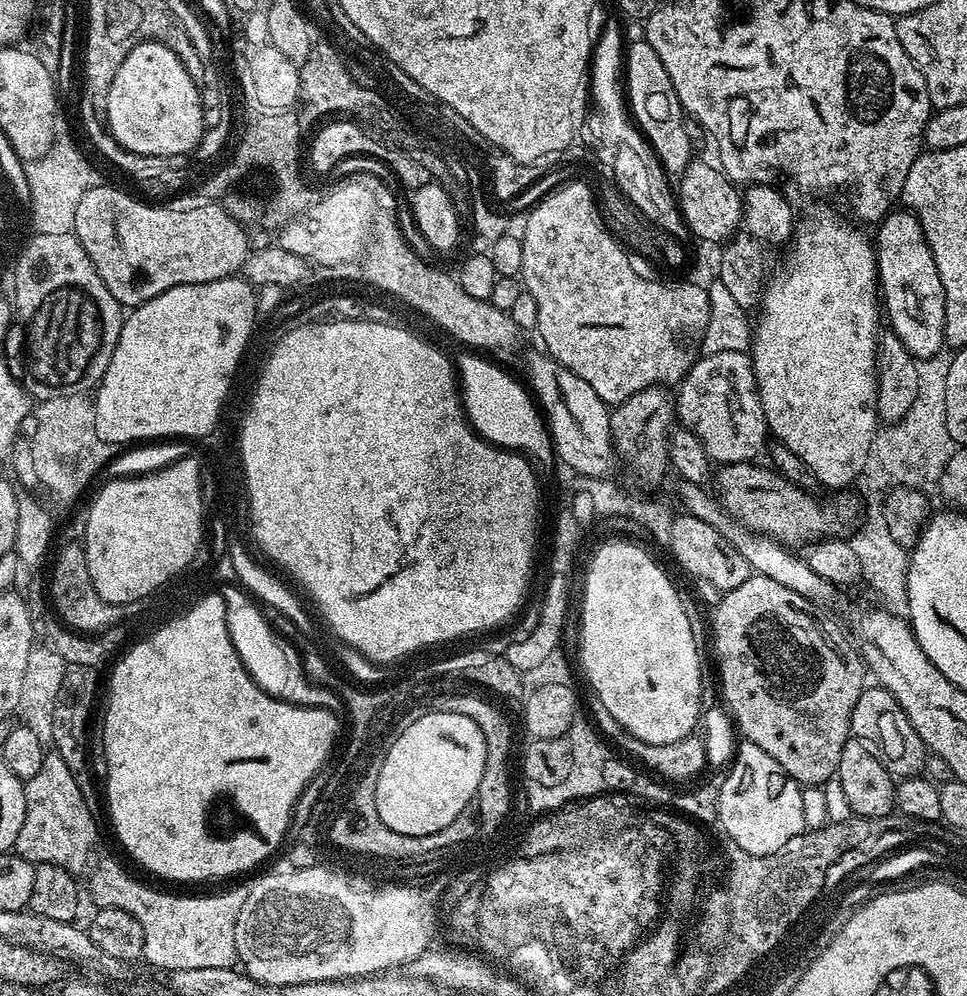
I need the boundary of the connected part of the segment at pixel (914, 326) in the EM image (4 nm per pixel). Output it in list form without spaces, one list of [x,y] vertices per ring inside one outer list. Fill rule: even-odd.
[[[893,210],[880,221],[875,229],[874,247],[878,292],[890,330],[902,338],[902,346],[917,361],[930,359],[945,347],[944,323],[946,322],[946,294],[942,278],[938,278],[938,266],[934,266],[934,254],[922,234],[922,226],[911,210]]]

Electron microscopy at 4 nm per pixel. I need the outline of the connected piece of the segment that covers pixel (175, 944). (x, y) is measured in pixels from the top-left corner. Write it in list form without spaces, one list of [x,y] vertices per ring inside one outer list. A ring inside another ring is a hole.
[[[104,860],[96,869],[91,869],[92,877],[86,884],[86,892],[92,895],[96,908],[117,908],[126,910],[138,918],[142,925],[142,934],[146,937],[143,959],[149,960],[156,968],[164,968],[165,973],[174,970],[203,970],[206,966],[231,968],[237,963],[234,942],[235,919],[238,918],[239,908],[247,896],[248,888],[232,888],[221,896],[171,896],[168,892],[159,892],[140,880],[135,880],[126,869],[112,860]]]

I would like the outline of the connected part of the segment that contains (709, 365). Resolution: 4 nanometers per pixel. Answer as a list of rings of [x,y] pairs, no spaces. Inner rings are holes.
[[[726,350],[713,356],[701,355],[680,381],[678,391],[674,403],[679,423],[700,439],[709,460],[720,466],[746,464],[757,459],[764,443],[766,448],[770,433],[748,352]]]

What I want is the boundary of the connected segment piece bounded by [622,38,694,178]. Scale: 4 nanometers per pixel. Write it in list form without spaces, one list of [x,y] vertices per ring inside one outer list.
[[[637,38],[633,44],[631,41],[622,60],[622,76],[626,81],[626,103],[630,109],[631,119],[644,133],[648,145],[656,151],[660,165],[669,177],[679,177],[694,158],[692,140],[684,129],[686,113],[674,90],[674,82],[670,82],[670,74],[666,74],[662,58],[654,54],[654,46],[650,46],[643,38]]]

